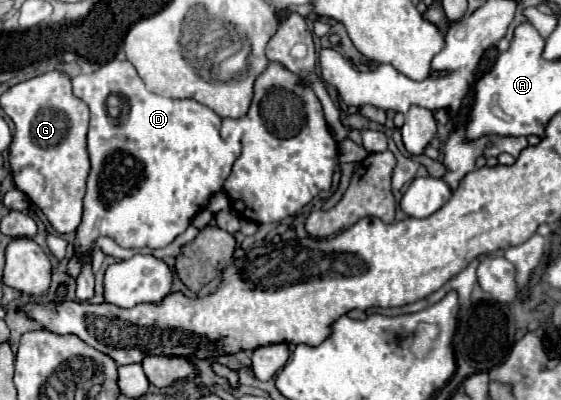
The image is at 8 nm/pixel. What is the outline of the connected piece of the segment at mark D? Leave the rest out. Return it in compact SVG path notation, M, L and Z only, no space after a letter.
M114 60L114 62L106 62L102 68L98 68L92 74L80 74L76 78L72 78L72 90L74 96L78 96L80 100L84 100L90 108L90 128L88 128L88 154L90 154L90 176L86 182L86 194L84 194L84 214L82 214L82 224L76 230L76 240L74 240L74 254L66 264L66 274L70 278L76 278L80 274L80 268L90 260L92 242L98 236L110 236L112 240L116 240L118 246L122 248L164 248L170 242L176 240L176 236L180 236L192 222L192 218L202 212L210 198L222 190L226 178L230 176L230 168L240 152L240 148L230 148L222 138L220 138L220 116L214 114L210 108L194 102L194 100L172 100L160 94L154 94L150 90L146 90L144 82L140 80L140 76L136 74L136 68L126 62L126 60Z

